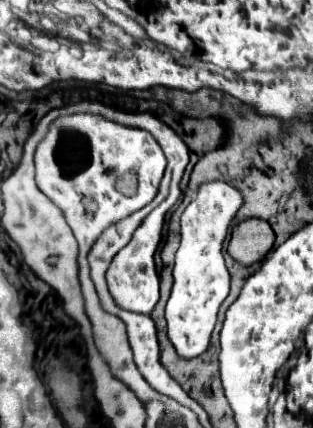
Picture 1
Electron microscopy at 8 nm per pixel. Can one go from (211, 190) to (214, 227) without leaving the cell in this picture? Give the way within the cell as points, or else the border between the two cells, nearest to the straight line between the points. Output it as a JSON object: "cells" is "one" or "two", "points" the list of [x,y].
{"cells":"one","points":[[212,226]]}

